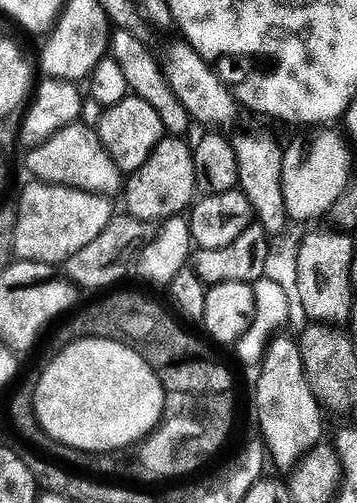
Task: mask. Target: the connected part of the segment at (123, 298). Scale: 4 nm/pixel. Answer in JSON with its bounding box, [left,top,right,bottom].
[67,291,208,370]

